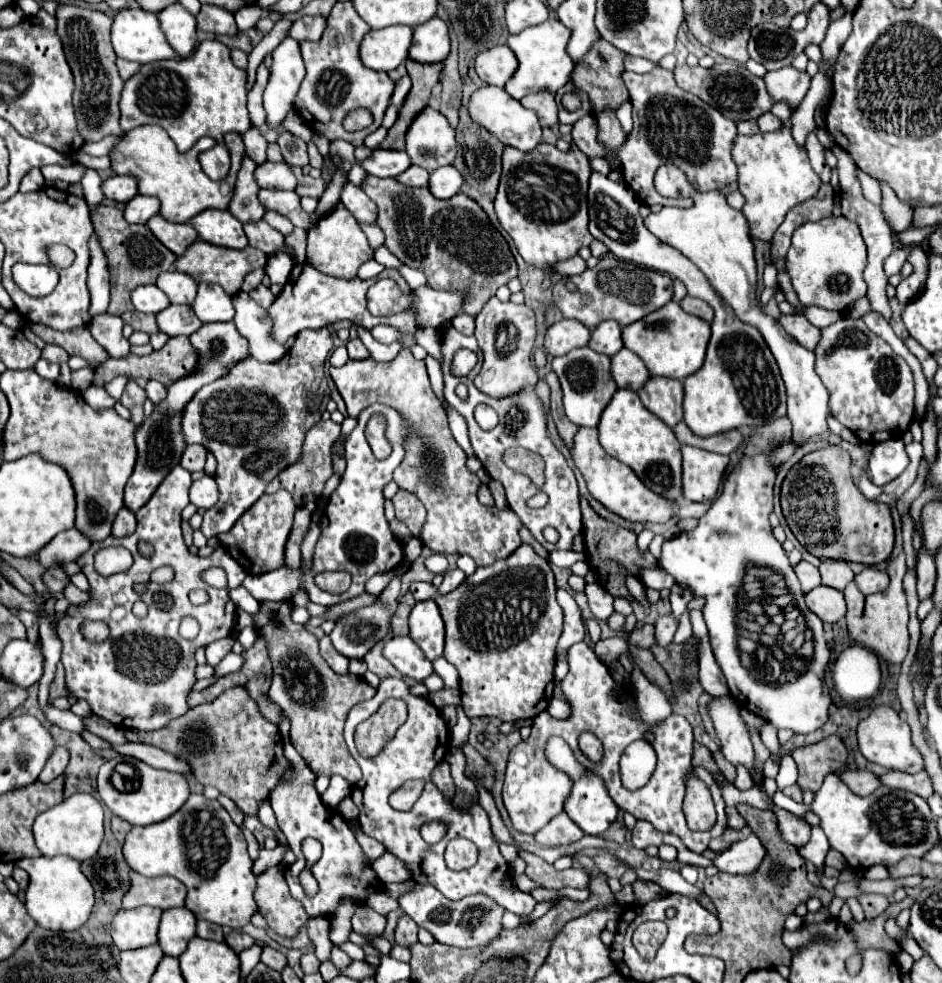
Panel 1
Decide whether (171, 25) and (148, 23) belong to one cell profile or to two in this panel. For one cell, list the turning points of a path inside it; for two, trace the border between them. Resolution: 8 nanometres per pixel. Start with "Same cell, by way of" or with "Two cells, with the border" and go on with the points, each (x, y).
Two cells, with the border (158, 14), (161, 30), (164, 32), (164, 35), (166, 36), (168, 43), (170, 43), (170, 45), (183, 58)

